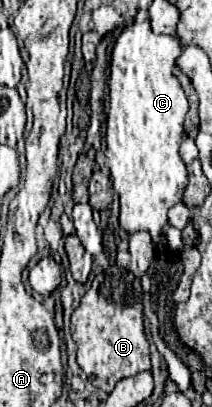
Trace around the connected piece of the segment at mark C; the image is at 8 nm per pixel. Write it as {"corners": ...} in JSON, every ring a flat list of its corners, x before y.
{"corners":[[149,18,145,20,135,20,131,26,125,26,121,30,121,34,117,36,115,40,115,46,113,46,113,54,111,54,111,76,109,76,109,98,111,98,111,104,109,104,109,114,107,114,107,132,105,132,105,142,107,142,107,150,105,150,105,158,107,158,107,166,111,170,111,182,113,182,113,188,115,192,119,194,119,200,121,200,121,216,119,216,119,224,121,228,125,228,129,234,131,232,137,232,137,230,147,230,151,236,153,236,153,242,159,240,159,236,163,234,163,226,167,224,167,210,171,206,175,206,177,202,181,202,181,196,187,188,187,168,179,156,179,144,181,144,181,138,183,138,183,120,185,120,185,114,187,114,187,96,179,84,179,80,173,76,173,68,175,68,175,60,177,56,183,52,183,46,181,46,181,40,177,40,177,36,165,36,165,34,155,34,151,30,151,24,149,24]]}

